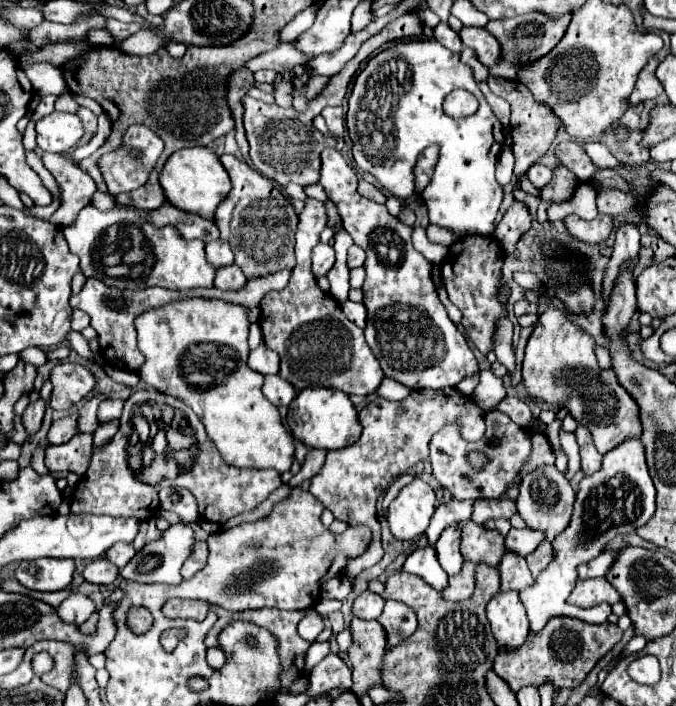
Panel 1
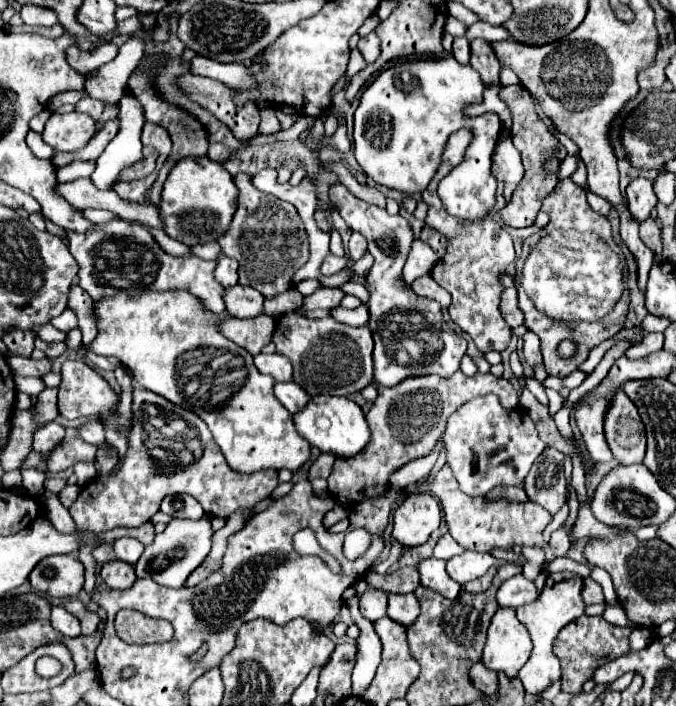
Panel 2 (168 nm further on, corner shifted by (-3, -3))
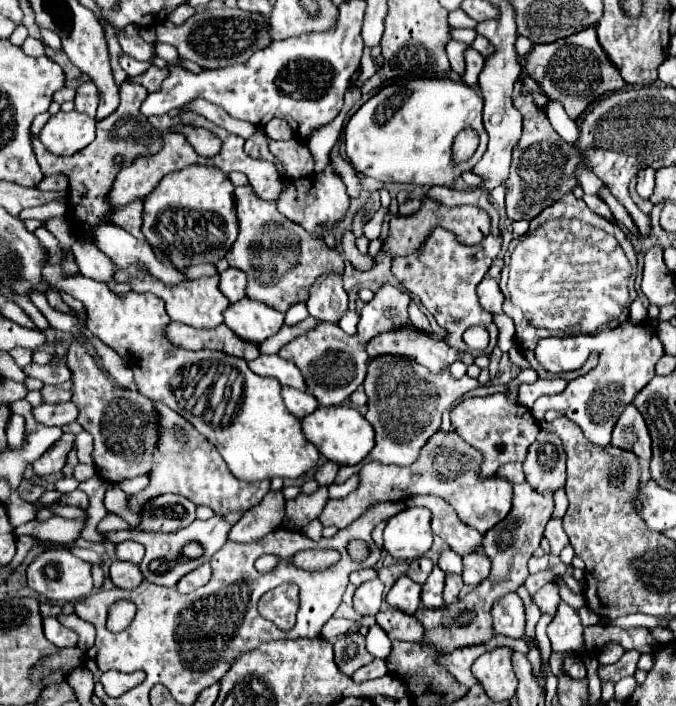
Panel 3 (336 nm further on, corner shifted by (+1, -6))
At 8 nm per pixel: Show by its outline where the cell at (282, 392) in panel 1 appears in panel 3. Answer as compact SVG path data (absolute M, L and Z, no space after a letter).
M282 387L282 399L284 399L286 409L294 417L298 417L298 419L302 419L304 415L312 413L318 407L318 401L308 391L298 391L298 389L290 389L290 387Z

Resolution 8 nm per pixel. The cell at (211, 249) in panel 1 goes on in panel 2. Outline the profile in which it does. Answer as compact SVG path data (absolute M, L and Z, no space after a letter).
M224 256L222 260L218 260L216 266L216 280L224 286L224 288L232 288L238 284L238 262Z

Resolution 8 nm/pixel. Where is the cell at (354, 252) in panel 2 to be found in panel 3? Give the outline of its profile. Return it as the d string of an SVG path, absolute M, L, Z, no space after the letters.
M380 207L380 209L376 211L376 215L364 225L364 237L366 237L368 241L374 241L374 239L380 237L380 227L382 227L382 221L384 221L384 217L386 217L386 211L388 211L388 209Z

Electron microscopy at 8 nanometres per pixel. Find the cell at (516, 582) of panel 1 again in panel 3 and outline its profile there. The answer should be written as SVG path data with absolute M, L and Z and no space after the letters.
M506 593L492 607L494 631L520 639L524 633L524 603L518 593Z

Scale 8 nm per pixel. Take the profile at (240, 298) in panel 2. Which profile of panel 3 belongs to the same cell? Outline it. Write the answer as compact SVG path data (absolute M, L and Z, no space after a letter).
M244 297L240 303L232 303L224 311L224 323L244 341L262 343L264 339L276 335L284 325L282 311L270 311L264 303L254 303Z

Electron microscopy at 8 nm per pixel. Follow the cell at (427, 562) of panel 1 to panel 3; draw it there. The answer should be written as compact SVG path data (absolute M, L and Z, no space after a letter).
M434 567L428 581L422 587L422 603L426 607L442 607L444 605L444 571L440 567Z

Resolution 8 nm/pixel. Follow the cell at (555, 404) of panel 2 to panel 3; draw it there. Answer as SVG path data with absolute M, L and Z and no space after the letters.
M638 298L631 304L629 310L634 323L640 323L647 318L647 310Z

